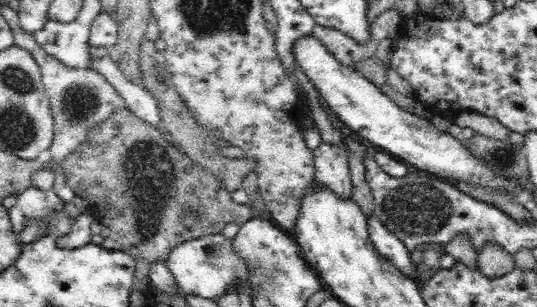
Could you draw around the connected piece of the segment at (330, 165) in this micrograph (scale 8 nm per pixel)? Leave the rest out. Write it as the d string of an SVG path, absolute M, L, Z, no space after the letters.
M320 143L311 151L315 163L315 183L329 187L338 197L351 199L352 180L347 150L342 144Z

